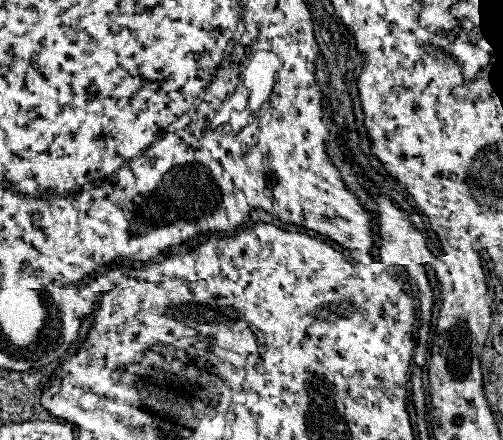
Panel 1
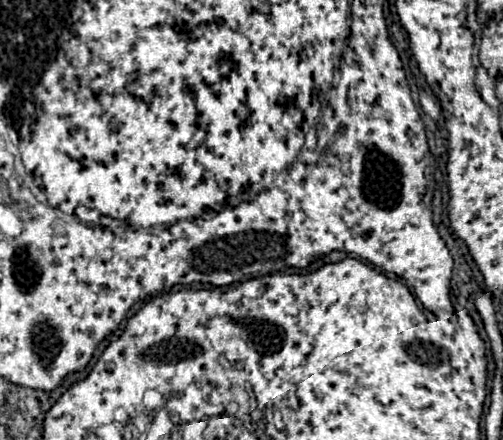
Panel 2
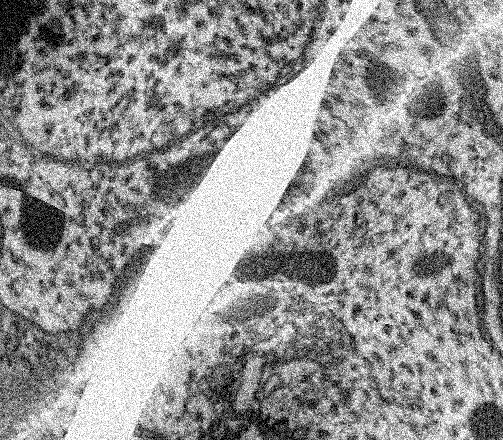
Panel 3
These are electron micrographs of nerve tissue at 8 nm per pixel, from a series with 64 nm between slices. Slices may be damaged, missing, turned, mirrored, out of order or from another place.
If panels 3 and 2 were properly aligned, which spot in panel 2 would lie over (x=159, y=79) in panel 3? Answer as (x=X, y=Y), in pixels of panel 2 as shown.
(x=187, y=150)

